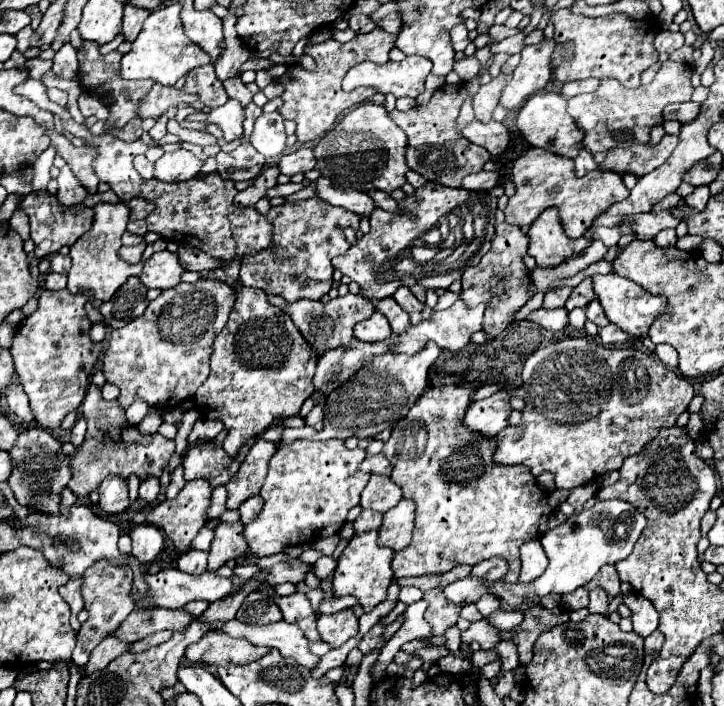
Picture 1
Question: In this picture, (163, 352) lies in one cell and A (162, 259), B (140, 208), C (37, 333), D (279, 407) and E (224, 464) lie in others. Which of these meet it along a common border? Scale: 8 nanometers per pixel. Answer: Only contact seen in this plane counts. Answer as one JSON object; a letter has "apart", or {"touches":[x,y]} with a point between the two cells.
{"A":{"touches":[171,287]},"B":"apart","C":{"touches":[103,353]},"D":{"touches":[213,345]},"E":"apart"}

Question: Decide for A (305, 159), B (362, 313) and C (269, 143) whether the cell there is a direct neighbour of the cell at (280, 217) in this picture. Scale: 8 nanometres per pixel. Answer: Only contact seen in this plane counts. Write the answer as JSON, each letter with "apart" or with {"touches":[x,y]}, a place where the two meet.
{"A":"apart","B":{"touches":[304,299]},"C":"apart"}

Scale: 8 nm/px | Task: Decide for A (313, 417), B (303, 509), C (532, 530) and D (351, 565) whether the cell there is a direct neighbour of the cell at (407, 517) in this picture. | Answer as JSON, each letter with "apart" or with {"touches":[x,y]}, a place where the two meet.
{"A":"apart","B":"apart","C":{"touches":[413,523]},"D":{"touches":[383,545]}}

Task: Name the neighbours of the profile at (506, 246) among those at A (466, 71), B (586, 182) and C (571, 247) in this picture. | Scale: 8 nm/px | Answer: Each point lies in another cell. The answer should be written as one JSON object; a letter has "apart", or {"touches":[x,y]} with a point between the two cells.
{"A":"apart","B":{"touches":[516,224]},"C":{"touches":[528,241]}}

